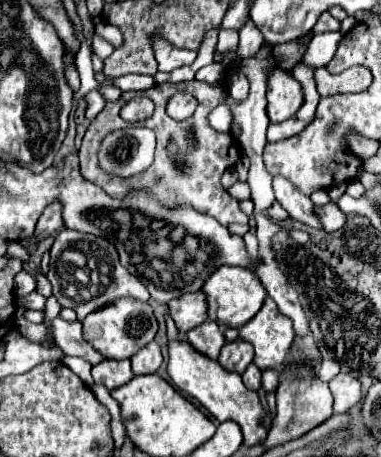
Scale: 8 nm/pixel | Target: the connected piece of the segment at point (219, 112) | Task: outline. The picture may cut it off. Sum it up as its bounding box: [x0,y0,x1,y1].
[210,105,232,131]

